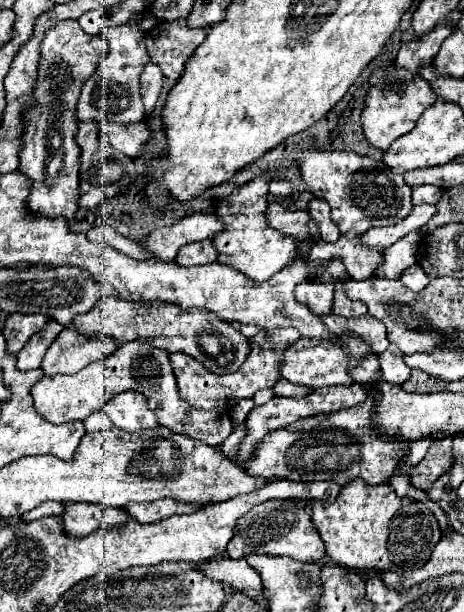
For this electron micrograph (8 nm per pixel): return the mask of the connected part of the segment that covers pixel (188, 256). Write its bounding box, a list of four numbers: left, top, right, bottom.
[174,242,216,266]

